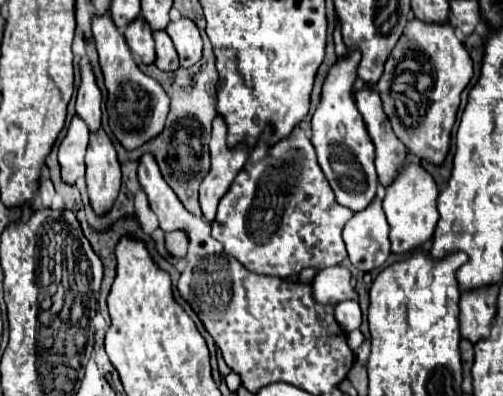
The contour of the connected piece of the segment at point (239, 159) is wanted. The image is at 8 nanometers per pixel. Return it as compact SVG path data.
M220 116L212 122L212 140L210 140L210 158L212 166L208 176L200 184L200 208L208 222L216 218L216 206L220 198L228 192L236 174L244 168L250 150L242 144L234 150L226 146L226 124Z

